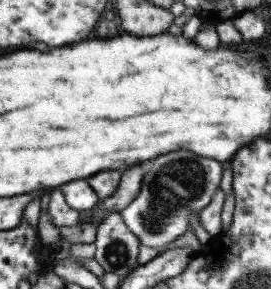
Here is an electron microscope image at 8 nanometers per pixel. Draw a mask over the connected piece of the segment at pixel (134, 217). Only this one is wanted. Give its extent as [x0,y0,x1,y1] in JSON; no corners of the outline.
[121,150,223,250]

